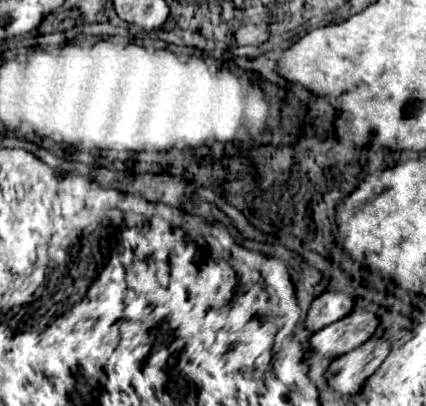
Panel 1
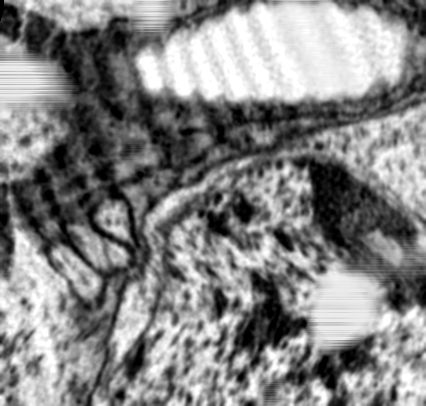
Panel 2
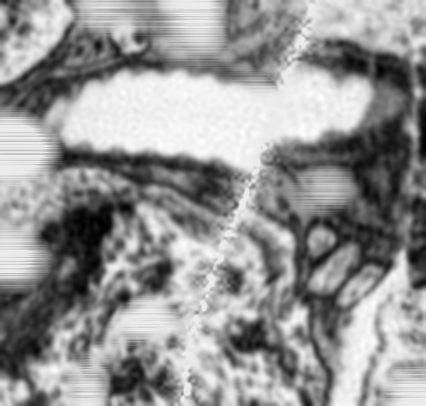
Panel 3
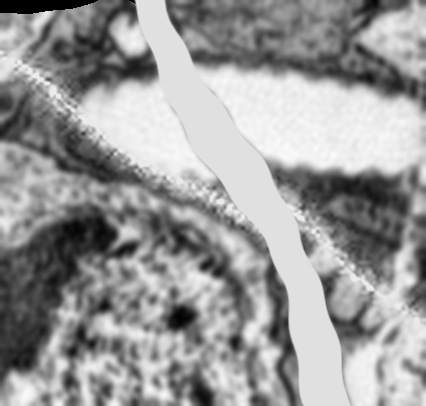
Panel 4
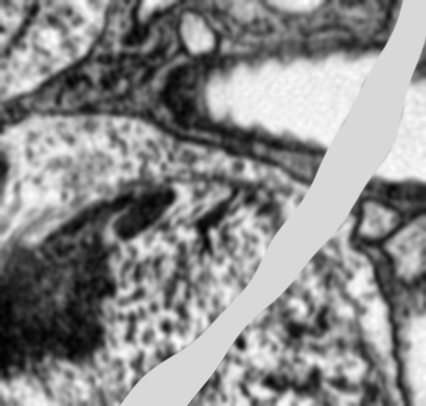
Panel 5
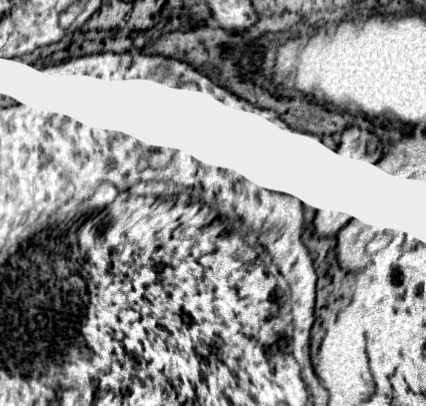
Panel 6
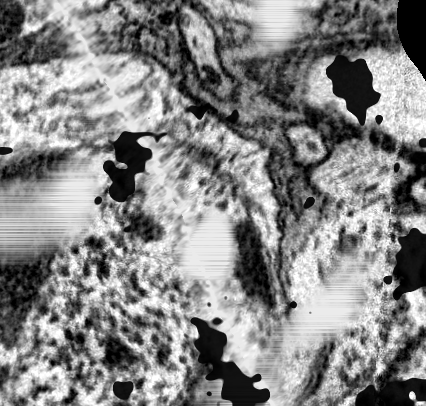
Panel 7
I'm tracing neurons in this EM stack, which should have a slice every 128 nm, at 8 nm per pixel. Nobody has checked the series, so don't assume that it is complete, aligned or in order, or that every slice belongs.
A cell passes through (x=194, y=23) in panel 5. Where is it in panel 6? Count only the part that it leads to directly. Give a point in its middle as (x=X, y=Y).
(x=231, y=6)

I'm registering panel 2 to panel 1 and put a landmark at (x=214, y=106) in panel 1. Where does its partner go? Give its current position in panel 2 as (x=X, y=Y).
(x=235, y=57)

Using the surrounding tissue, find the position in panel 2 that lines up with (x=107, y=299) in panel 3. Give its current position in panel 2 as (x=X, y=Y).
(x=309, y=241)

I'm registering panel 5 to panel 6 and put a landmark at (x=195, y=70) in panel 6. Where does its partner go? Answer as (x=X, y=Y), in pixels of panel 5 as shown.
(x=195, y=120)

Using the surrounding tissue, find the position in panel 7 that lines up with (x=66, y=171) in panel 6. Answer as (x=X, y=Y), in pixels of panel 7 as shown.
(x=45, y=121)

